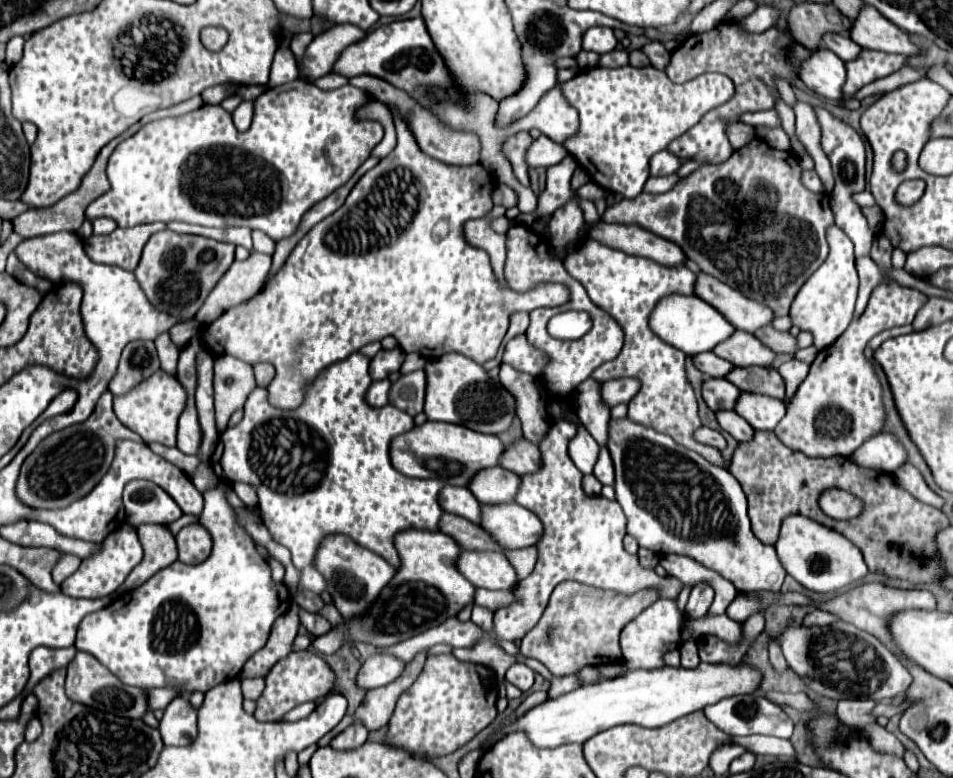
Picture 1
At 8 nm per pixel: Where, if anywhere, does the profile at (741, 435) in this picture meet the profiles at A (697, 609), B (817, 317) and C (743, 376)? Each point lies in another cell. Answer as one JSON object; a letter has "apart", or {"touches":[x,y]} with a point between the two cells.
{"A":"apart","B":"apart","C":"apart"}

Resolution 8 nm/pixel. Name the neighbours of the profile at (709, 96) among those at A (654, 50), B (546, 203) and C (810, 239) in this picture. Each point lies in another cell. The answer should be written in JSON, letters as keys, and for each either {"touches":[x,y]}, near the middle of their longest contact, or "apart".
{"A":{"touches":[657,68]},"B":{"touches":[573,157]},"C":{"touches":[634,197]}}

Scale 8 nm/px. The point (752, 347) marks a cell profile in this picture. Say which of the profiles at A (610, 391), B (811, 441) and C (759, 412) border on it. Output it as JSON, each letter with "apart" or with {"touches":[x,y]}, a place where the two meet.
{"A":"apart","B":"apart","C":"apart"}

